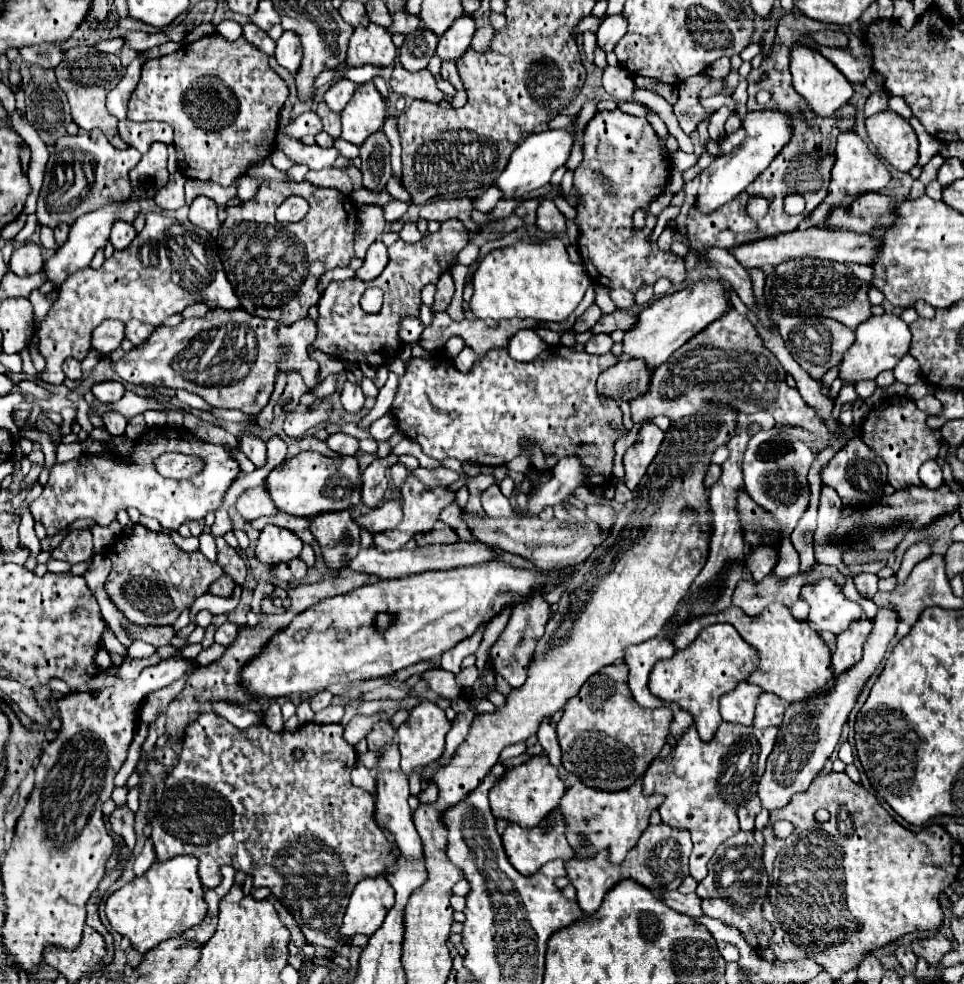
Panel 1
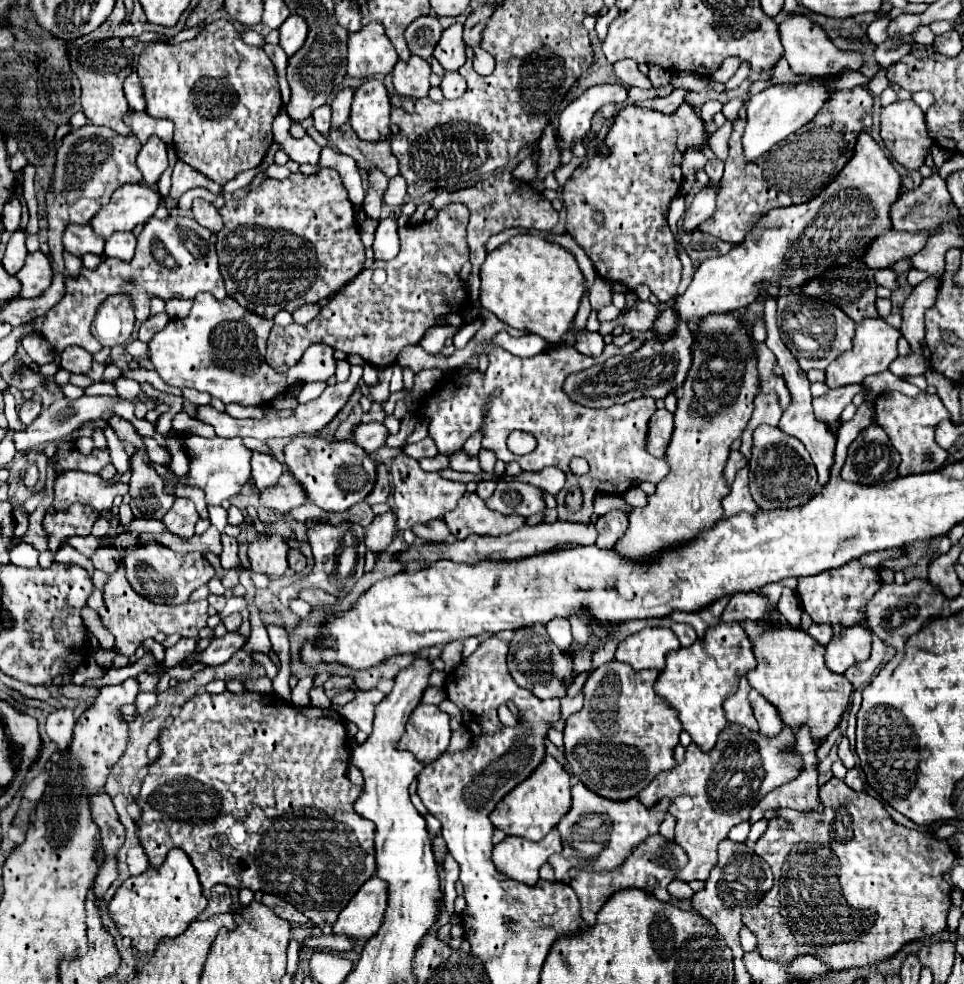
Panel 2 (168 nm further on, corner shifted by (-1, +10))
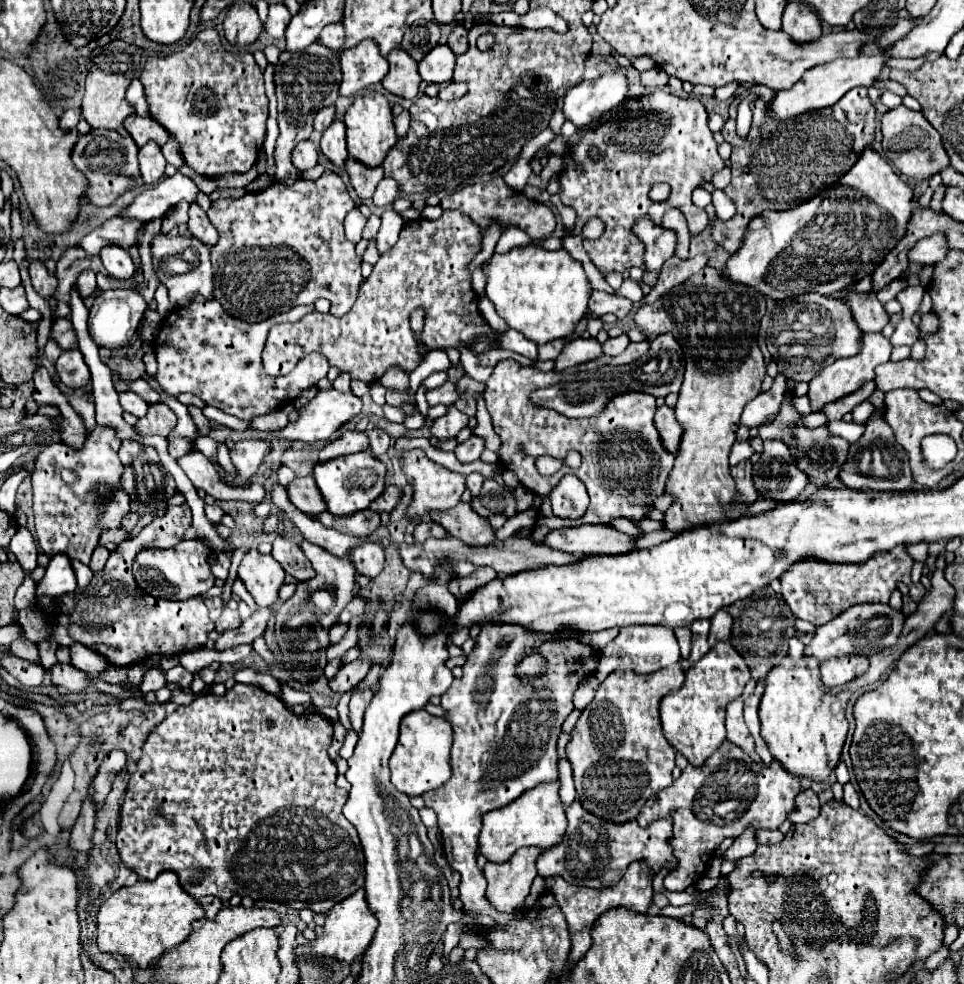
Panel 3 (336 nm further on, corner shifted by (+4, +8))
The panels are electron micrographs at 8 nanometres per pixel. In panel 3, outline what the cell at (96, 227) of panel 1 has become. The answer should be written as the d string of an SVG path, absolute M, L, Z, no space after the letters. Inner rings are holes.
M176 172L172 178L164 178L162 182L158 182L154 188L142 192L140 196L134 198L134 202L130 202L122 212L120 218L124 220L152 220L152 218L160 218L164 216L168 210L172 210L180 200L188 200L194 202L198 194L196 184Z

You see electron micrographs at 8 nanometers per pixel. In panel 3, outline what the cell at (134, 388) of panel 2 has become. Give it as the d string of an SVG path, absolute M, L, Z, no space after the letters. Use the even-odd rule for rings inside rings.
M122 392L120 394L120 404L122 404L122 408L126 410L126 412L130 412L130 414L134 414L134 416L144 416L146 414L146 410L148 410L148 404L142 400L142 396L140 394L136 394L136 392Z

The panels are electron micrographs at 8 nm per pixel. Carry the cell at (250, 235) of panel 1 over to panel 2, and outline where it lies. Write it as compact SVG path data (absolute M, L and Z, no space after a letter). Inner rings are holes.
M321 168L315 176L295 172L285 180L267 178L261 186L251 188L245 198L225 202L219 214L225 226L217 234L217 254L227 296L263 318L273 318L281 310L295 312L303 304L331 298L363 270L365 246L355 224L355 210L339 172L333 168Z

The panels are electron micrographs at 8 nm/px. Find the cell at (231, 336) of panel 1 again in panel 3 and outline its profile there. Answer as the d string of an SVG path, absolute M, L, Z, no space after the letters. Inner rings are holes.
M196 296L186 308L172 310L166 320L172 320L172 326L164 324L154 342L160 386L172 396L190 392L202 398L206 404L242 420L268 414L282 404L292 402L304 388L318 384L318 380L322 380L330 368L322 354L312 352L282 378L268 376L264 372L260 354L272 320L258 324L242 322L226 314L216 300L206 300L204 296Z

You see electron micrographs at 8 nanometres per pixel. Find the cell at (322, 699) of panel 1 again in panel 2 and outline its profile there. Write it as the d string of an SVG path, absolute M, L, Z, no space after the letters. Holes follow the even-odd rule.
M333 676L325 682L325 690L329 688L337 688L337 690L347 690L349 686L353 684L353 678L351 676Z

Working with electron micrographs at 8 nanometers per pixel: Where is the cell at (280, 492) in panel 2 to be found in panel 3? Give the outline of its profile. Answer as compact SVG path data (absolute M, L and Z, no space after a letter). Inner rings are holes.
M312 476L294 478L288 486L288 498L296 508L300 508L310 516L316 516L326 510L326 506L322 504L322 494L318 492Z

